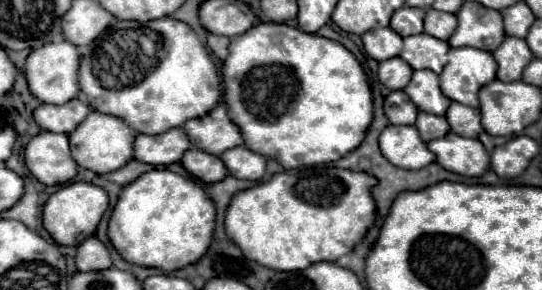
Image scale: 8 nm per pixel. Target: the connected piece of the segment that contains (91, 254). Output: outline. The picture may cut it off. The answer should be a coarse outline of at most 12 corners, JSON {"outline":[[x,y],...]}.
{"outline":[[97,237],[77,247],[79,271],[103,271],[113,265]]}

